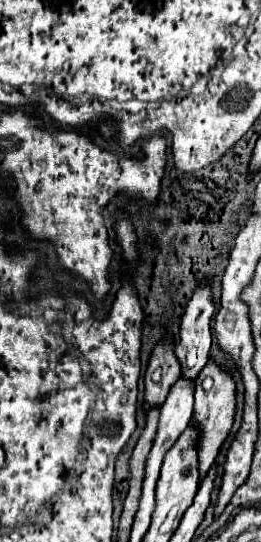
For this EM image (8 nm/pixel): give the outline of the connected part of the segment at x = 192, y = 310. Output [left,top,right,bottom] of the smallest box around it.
[175,286,215,380]

